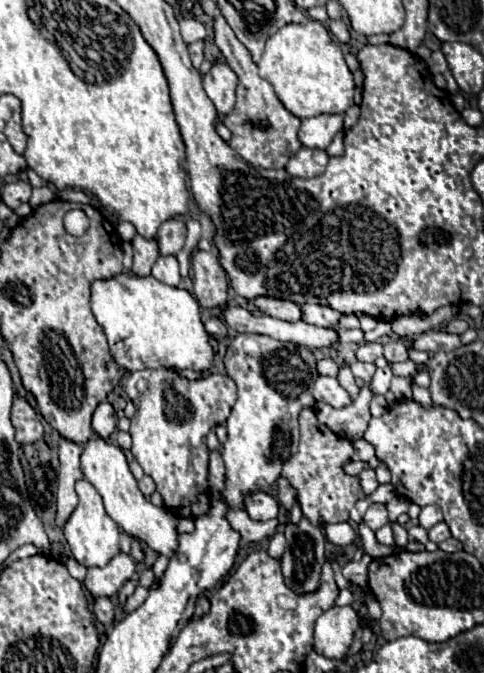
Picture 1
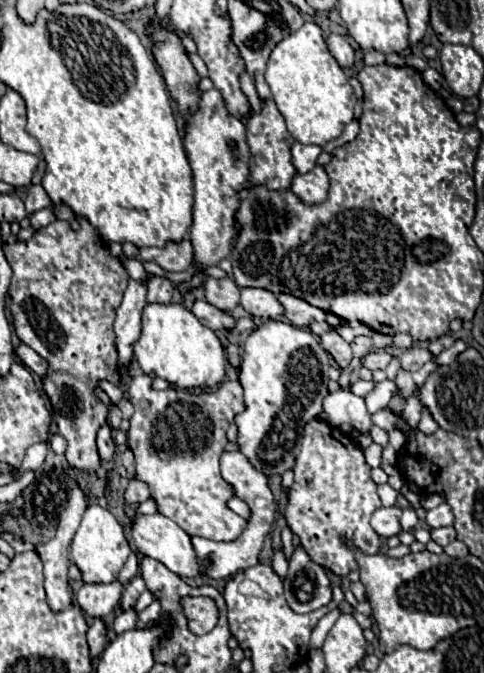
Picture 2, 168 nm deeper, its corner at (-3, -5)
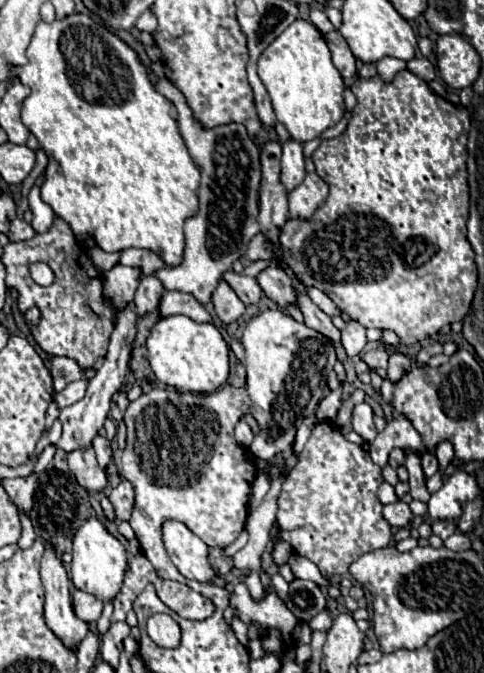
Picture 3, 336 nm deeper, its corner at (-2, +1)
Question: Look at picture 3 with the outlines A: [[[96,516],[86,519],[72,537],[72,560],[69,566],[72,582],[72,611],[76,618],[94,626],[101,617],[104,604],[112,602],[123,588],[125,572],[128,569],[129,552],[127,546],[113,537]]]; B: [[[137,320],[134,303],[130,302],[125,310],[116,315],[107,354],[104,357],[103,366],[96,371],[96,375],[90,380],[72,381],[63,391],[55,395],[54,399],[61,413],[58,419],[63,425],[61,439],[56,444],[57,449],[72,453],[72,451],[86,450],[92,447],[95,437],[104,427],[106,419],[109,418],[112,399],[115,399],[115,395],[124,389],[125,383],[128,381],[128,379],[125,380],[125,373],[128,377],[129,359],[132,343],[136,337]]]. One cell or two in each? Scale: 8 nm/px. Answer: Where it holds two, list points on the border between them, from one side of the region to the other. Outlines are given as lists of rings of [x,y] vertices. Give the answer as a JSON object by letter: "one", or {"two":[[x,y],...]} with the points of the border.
{"A":{"two":[[73,589],[83,590],[92,594],[103,604]]},"B":{"two":[[88,380],[84,395],[72,404],[68,404],[60,409]]}}

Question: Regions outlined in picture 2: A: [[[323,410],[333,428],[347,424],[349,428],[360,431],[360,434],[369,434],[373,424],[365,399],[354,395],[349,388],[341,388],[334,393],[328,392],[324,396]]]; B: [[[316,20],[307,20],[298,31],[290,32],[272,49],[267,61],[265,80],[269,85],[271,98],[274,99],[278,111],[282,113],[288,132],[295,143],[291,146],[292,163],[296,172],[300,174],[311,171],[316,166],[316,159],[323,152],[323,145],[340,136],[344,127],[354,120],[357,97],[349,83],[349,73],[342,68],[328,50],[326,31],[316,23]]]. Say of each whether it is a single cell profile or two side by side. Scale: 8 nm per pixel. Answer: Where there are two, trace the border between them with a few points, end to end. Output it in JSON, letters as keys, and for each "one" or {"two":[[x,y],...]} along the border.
{"A":"one","B":{"two":[[295,141],[315,143],[322,146]]}}

